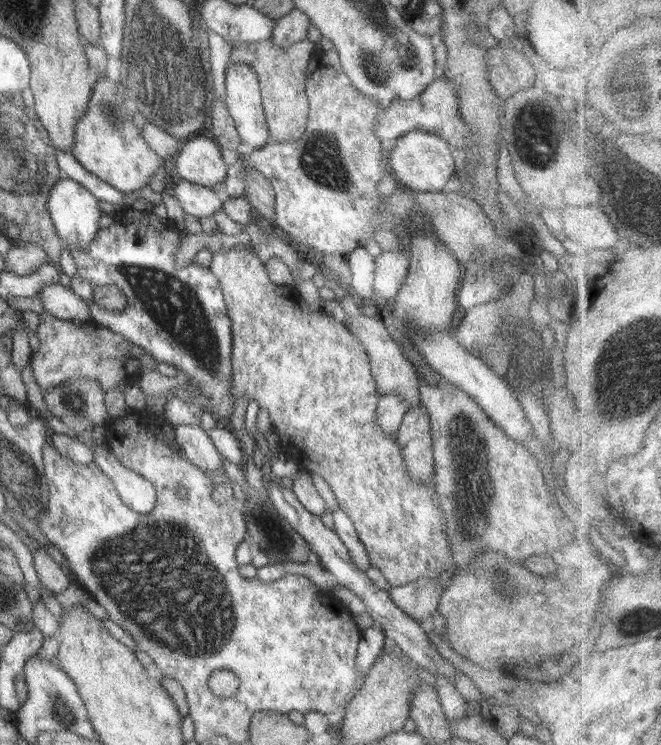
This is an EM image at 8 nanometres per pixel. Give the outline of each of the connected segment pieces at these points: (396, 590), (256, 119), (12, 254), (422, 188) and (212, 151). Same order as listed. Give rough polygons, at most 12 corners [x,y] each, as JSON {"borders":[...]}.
{"borders":[[[422,577],[391,587],[394,605],[424,625],[446,579]],[[225,71],[226,104],[246,150],[270,142],[258,74]],[[12,243],[4,270],[20,276],[51,263],[40,245]],[[414,130],[388,149],[404,186],[440,192],[456,173],[451,144]],[[187,138],[178,179],[211,189],[228,168],[213,138]]]}

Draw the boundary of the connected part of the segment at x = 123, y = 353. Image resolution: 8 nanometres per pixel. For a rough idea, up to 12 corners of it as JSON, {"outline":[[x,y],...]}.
{"outline":[[39,314],[32,374],[48,390],[94,378],[107,392],[156,360],[91,322]]}

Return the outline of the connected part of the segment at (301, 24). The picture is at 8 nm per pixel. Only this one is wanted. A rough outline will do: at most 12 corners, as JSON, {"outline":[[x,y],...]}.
{"outline":[[293,9],[276,19],[270,39],[284,49],[306,39],[310,19]]}

